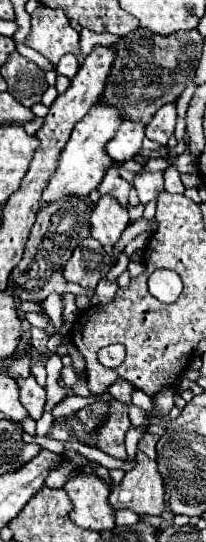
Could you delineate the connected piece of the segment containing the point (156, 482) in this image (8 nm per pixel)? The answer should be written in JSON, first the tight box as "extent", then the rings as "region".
{"extent":[109,450,163,514],"region":[[[141,450],[135,456],[135,468],[125,474],[121,484],[111,488],[109,504],[113,510],[133,510],[135,514],[163,512],[163,480],[157,472],[155,460],[147,458]]]}

